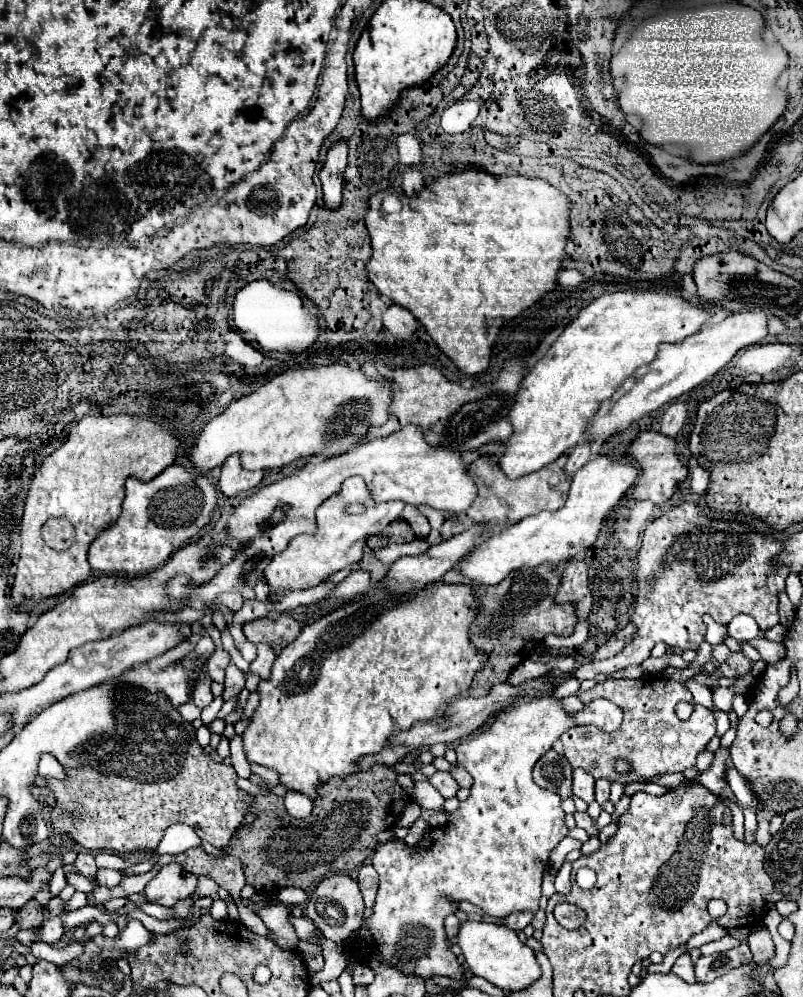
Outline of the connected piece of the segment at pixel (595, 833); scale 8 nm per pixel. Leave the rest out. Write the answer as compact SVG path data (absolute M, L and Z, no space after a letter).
M575 813L575 821L581 829L585 829L591 837L599 837L599 827L597 823L587 815L587 813Z

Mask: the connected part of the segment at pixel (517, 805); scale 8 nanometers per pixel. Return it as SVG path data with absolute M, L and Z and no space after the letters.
M543 695L539 699L521 699L515 707L499 713L493 723L477 731L473 737L467 737L455 745L457 763L473 777L471 795L459 803L447 825L429 829L413 847L401 839L391 839L381 843L373 853L371 865L379 873L379 891L373 915L365 921L365 927L369 929L370 946L367 942L357 943L361 957L365 955L365 949L370 947L373 949L373 957L379 957L381 963L391 965L405 975L417 975L423 981L429 981L437 975L463 979L463 969L457 957L449 951L443 925L445 917L457 911L459 901L479 905L487 915L493 917L507 917L517 911L539 909L541 881L549 865L549 855L557 843L567 837L569 829L565 825L561 797L537 787L531 779L531 771L537 759L547 753L553 743L573 725L595 725L603 731L615 731L621 721L617 721L617 707L611 701L593 701L577 715L567 715L561 707L561 701L555 701L551 695Z

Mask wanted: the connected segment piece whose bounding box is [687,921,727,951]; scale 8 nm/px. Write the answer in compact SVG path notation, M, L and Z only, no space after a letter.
M713 921L705 931L697 933L693 939L687 941L687 949L689 949L689 951L691 951L691 949L697 949L697 947L701 947L701 945L705 945L705 943L711 943L711 941L717 941L717 939L721 939L721 937L725 937L725 935L727 935L727 929L721 927L721 925L717 925L717 923Z

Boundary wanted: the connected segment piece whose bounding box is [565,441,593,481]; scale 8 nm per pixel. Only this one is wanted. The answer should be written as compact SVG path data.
M587 441L579 443L579 445L571 451L571 455L569 455L569 459L567 459L567 465L565 465L565 475L567 475L569 481L571 481L571 475L573 475L577 469L581 469L581 467L591 459L591 453L593 453L593 449L591 449L591 443L587 443Z

